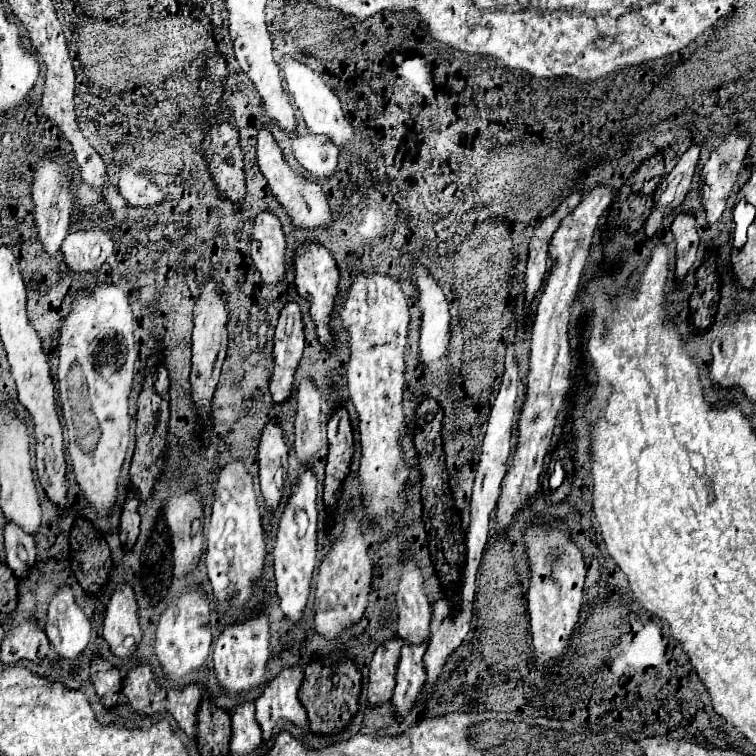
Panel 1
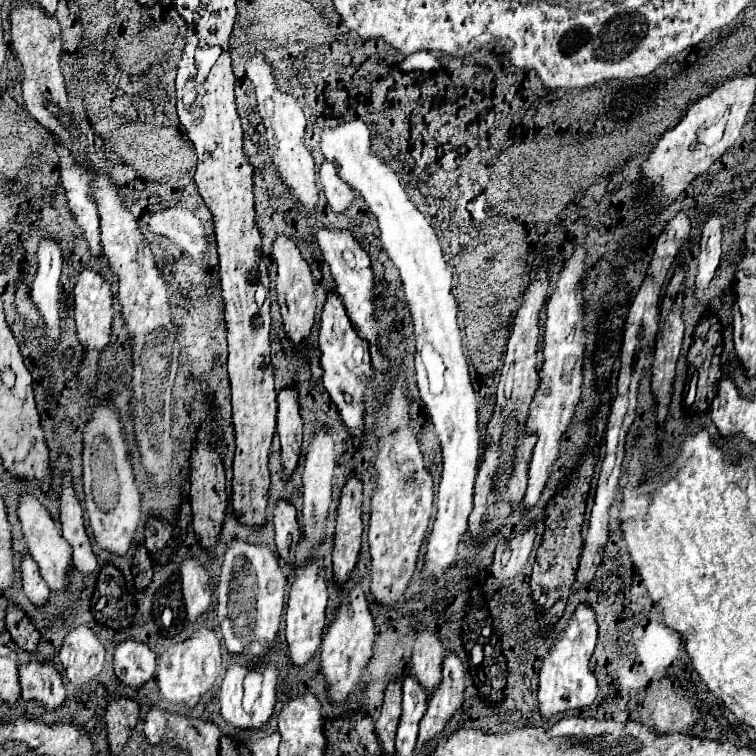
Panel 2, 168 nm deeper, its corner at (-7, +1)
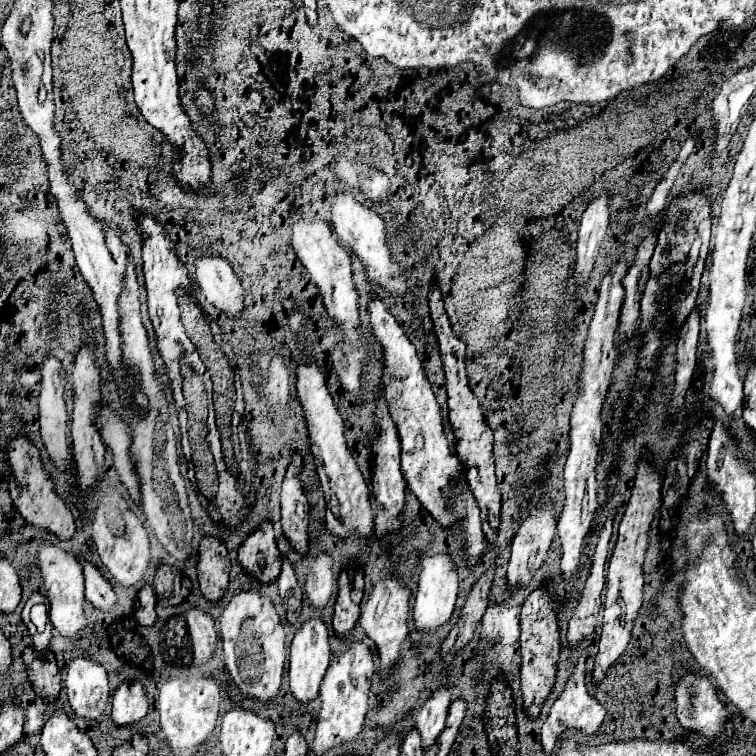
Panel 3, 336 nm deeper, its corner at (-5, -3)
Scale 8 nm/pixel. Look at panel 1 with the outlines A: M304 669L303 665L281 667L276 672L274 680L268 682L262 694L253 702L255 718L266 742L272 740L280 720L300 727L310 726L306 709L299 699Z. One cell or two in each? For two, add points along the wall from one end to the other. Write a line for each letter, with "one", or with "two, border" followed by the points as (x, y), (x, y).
A: one

